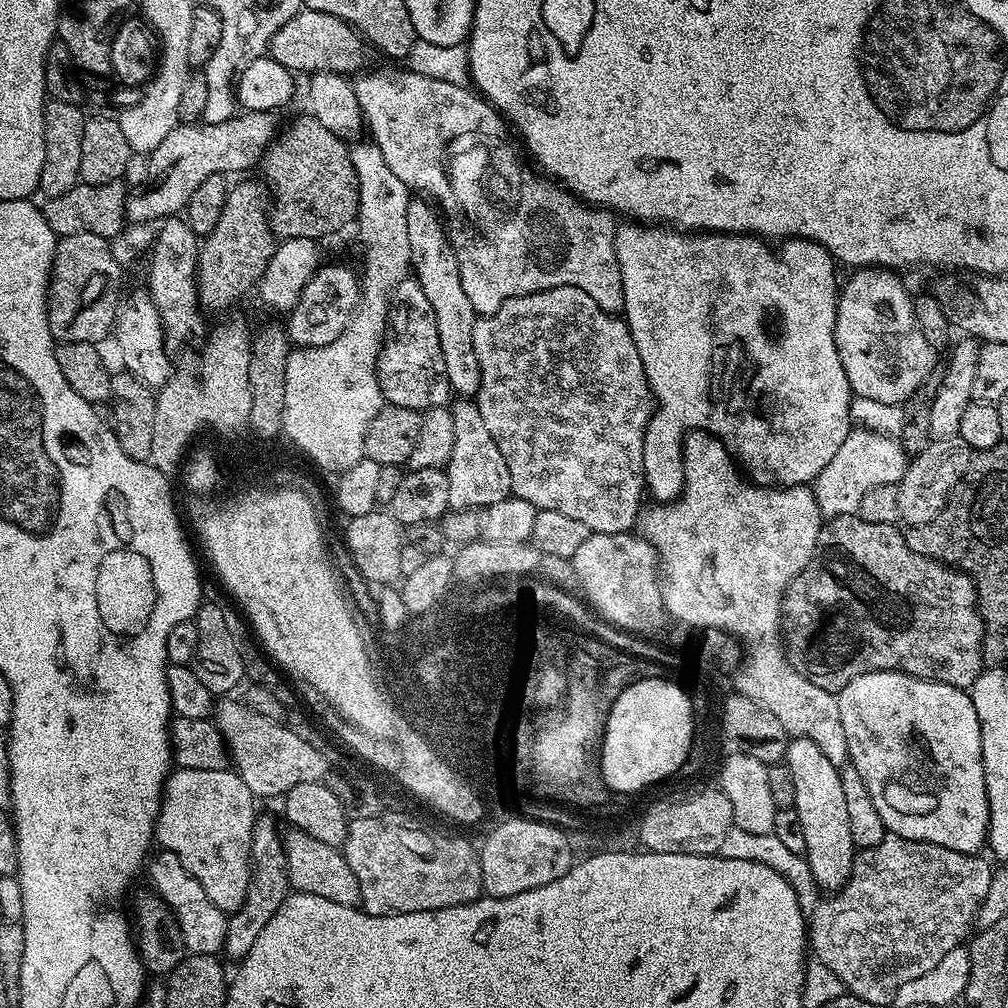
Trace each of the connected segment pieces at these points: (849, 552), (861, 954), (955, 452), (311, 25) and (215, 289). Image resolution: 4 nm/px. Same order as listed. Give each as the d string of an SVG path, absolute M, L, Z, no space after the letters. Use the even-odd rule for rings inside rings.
M855 514L825 519L818 534L816 555L788 583L782 609L782 639L792 665L806 678L810 678L810 682L814 682L814 686L836 694L851 680L867 672L905 672L906 675L914 678L933 680L934 682L942 682L955 688L968 690L971 689L972 683L979 678L982 669L985 667L986 661L982 655L984 619L980 616L980 610L976 602L976 586L972 583L972 579L965 572L961 572L959 568L940 564L937 560L931 560L922 554L914 554L914 550L910 550L910 546L906 546L904 532L898 529L899 527L896 524L866 522L862 517Z
M891 834L885 835L878 846L859 849L852 857L852 908L848 905L847 891L840 890L835 895L821 895L824 897L814 901L812 909L807 909L806 924L810 929L811 951L812 948L816 951L815 959L830 966L851 995L874 1006L887 1000L889 1003L906 982L922 978L926 970L934 970L950 950L961 947L969 939L994 871L993 865L988 865L982 857Z
M958 434L941 440L932 440L909 459L908 468L902 474L898 490L898 514L905 525L925 524L930 522L944 509L944 504L951 496L958 482L970 466L973 451L968 443Z
M304 8L268 44L267 55L274 62L286 66L293 74L311 74L313 72L339 72L341 74L356 74L364 64L364 48L366 41L357 29L347 20L334 14L322 14L318 10Z
M246 180L229 189L218 225L200 245L196 296L205 313L226 311L235 300L242 299L251 288L253 291L259 285L277 246L269 216L270 190L263 181Z

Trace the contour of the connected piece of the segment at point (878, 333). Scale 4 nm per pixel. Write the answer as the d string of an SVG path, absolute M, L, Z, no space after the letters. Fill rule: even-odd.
M857 268L849 275L852 277L845 284L843 281L842 287L839 289L836 297L834 342L838 346L838 358L842 358L842 370L846 370L846 378L857 397L873 399L875 402L903 405L912 399L912 396L918 390L918 386L922 386L926 374L930 374L930 370L938 363L938 352L937 349L930 346L930 342L926 342L926 338L922 338L922 330L918 330L918 322L914 322L914 310L912 309L913 293L911 291L907 292L904 289L903 282L895 275L899 276L895 271L887 268Z

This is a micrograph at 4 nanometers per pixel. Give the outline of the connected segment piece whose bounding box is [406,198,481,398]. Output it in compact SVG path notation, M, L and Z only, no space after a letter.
M412 198L406 210L406 221L407 237L410 238L410 266L434 312L447 380L453 393L464 398L475 397L481 384L481 371L473 344L474 326L478 317L462 287L459 251L448 241L448 232L439 214L426 201Z

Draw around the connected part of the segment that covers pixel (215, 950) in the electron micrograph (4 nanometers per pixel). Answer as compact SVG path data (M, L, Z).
M160 850L147 861L146 876L152 883L151 891L167 904L176 916L178 926L182 930L184 947L193 956L216 956L223 953L227 938L229 917L202 890L198 878L194 878L182 866L182 862L173 852Z

